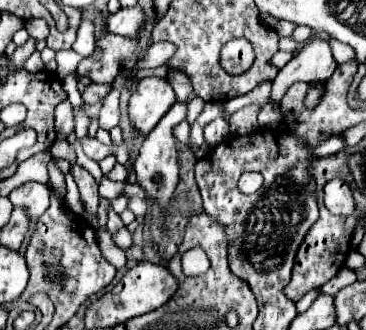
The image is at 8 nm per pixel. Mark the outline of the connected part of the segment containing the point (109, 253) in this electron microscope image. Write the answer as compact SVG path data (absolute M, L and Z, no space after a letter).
M107 231L96 232L98 244L102 255L118 270L126 265L125 252L113 241L112 236Z

